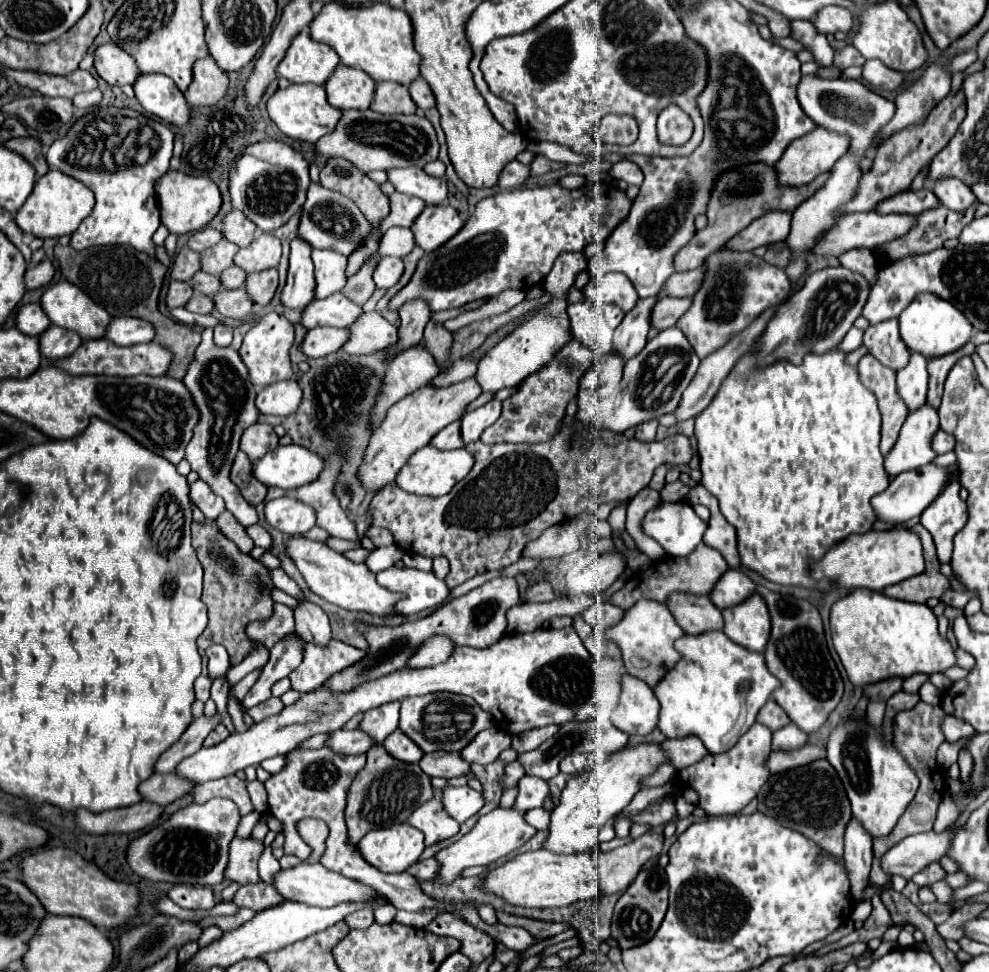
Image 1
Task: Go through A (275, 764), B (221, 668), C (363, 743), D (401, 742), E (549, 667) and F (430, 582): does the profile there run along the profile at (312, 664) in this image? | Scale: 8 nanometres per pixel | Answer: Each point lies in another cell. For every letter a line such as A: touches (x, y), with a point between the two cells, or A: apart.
A: apart
B: apart
C: apart
D: apart
E: touches (310, 691)
F: apart

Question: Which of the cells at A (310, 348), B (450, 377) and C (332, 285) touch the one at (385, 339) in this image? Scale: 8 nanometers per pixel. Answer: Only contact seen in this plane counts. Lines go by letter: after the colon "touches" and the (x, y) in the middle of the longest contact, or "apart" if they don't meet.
A: touches (346, 338)
B: apart
C: apart

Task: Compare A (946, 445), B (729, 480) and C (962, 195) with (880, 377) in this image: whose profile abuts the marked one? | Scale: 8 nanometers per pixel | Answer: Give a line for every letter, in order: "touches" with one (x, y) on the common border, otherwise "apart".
A: apart
B: touches (877, 406)
C: apart

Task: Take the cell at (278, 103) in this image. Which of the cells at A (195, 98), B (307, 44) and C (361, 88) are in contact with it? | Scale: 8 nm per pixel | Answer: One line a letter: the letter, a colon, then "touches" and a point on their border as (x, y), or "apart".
A: apart
B: touches (308, 83)
C: touches (329, 102)

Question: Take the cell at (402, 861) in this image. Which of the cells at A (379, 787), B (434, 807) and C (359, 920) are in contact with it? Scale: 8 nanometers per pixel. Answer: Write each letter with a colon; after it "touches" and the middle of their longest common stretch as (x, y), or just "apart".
A: touches (380, 827)
B: touches (419, 830)
C: apart

